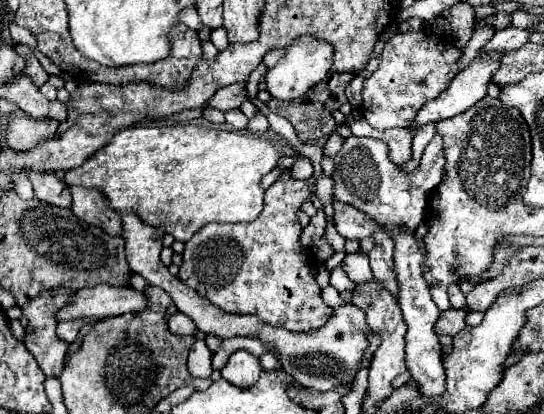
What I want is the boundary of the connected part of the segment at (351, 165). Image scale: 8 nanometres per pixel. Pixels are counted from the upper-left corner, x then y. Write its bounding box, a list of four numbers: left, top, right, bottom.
[334,137,444,231]

